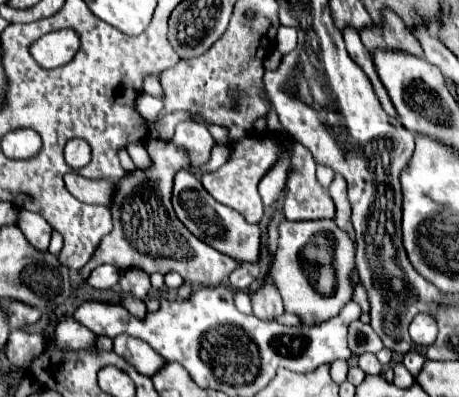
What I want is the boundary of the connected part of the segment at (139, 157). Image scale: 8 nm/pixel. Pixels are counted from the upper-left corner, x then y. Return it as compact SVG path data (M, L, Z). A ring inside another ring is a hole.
M129 145L127 153L131 155L131 159L133 159L133 163L135 163L137 169L149 169L151 163L153 163L143 145Z

